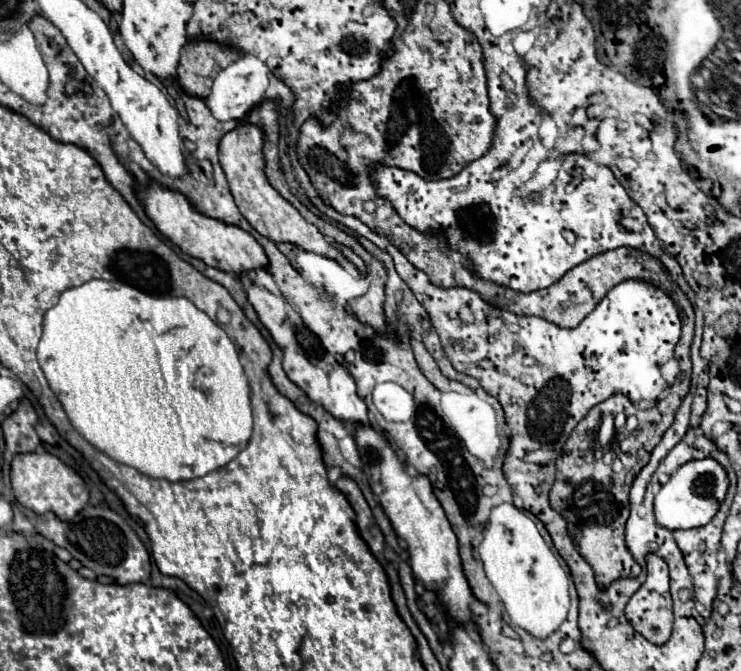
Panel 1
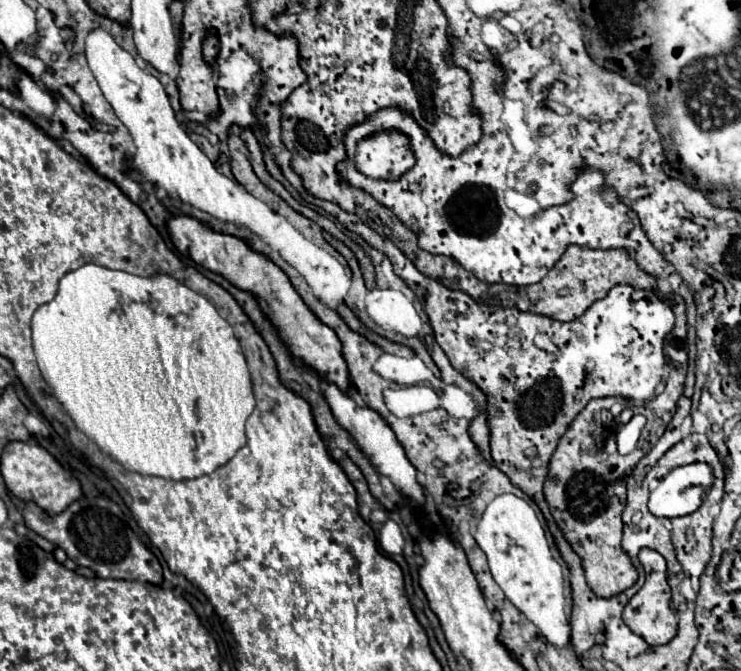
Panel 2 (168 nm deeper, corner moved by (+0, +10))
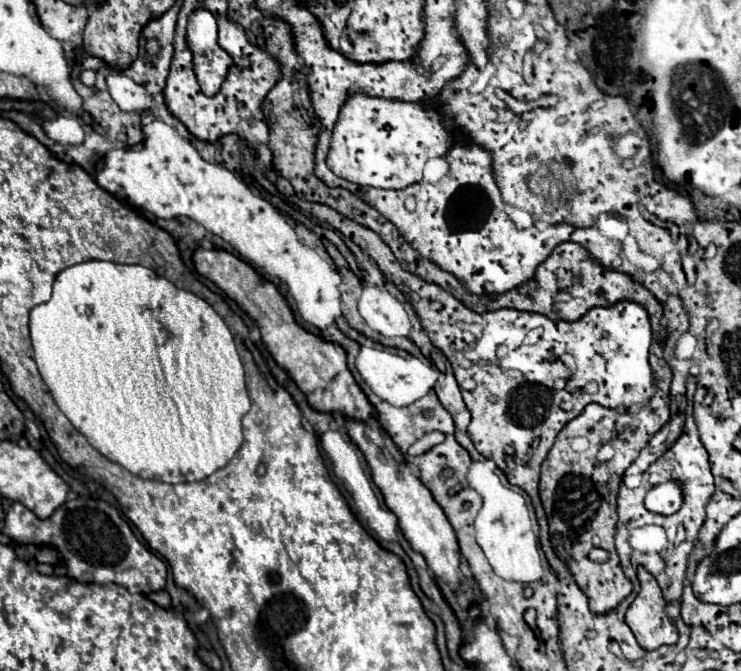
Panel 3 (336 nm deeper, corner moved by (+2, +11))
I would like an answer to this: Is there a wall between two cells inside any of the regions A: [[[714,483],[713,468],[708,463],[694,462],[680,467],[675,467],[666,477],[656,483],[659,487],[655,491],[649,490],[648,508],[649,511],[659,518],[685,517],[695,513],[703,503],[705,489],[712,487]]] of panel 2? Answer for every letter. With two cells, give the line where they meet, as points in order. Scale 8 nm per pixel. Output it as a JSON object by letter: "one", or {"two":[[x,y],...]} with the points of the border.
{"A":"one"}

